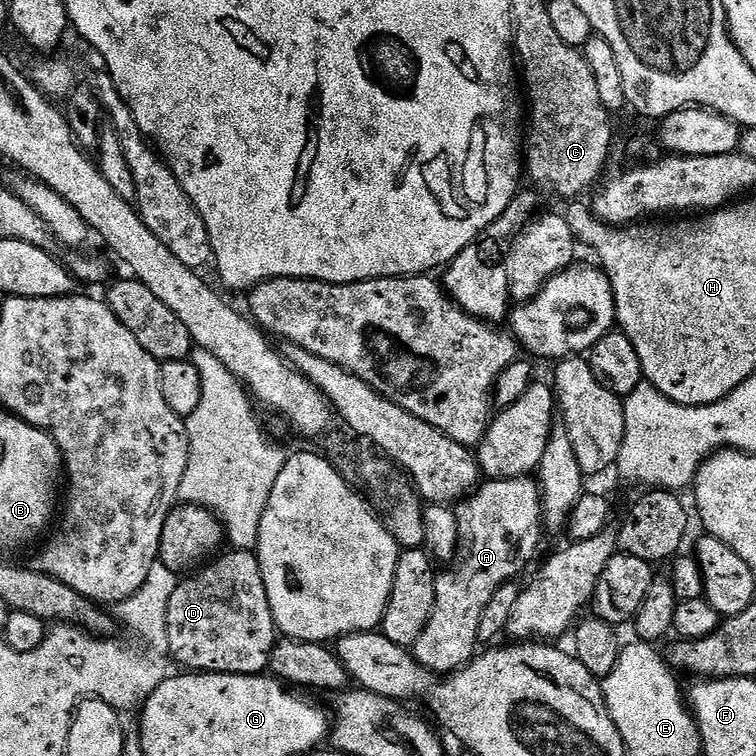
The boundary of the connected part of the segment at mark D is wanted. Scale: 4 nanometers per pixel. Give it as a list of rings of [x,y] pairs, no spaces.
[[[255,551],[226,552],[177,583],[170,598],[170,610],[166,614],[170,656],[184,667],[181,669],[193,673],[229,672],[239,676],[258,676],[269,671],[272,651],[278,643],[278,629],[266,598],[266,582],[262,582],[262,570]]]

